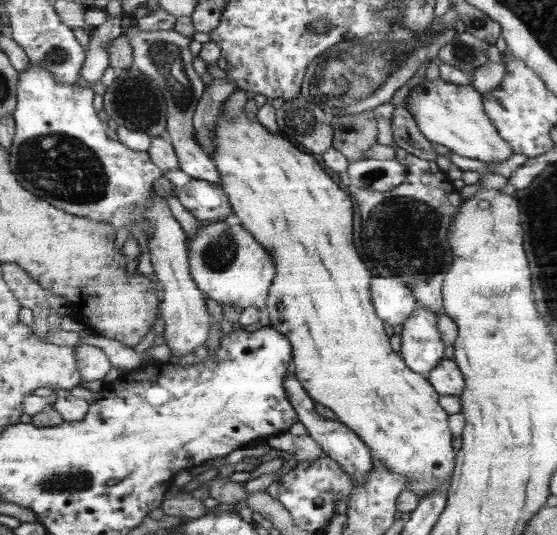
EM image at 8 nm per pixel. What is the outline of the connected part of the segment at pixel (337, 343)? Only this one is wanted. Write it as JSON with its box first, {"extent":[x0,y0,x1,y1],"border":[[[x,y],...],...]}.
{"extent":[210,108,457,500],"border":[[[222,108],[221,113],[218,114],[218,119],[216,119],[216,131],[213,132],[213,139],[215,150],[210,156],[212,156],[217,169],[220,171],[221,182],[219,184],[228,195],[233,213],[240,218],[241,225],[250,231],[250,234],[253,234],[253,237],[273,255],[273,263],[277,267],[277,274],[269,288],[266,308],[268,308],[270,325],[277,328],[278,331],[282,332],[282,335],[286,336],[286,339],[290,340],[294,354],[292,366],[294,376],[296,376],[304,391],[315,404],[322,404],[332,410],[338,422],[341,422],[359,436],[359,439],[370,449],[373,461],[378,459],[382,463],[386,463],[386,467],[390,468],[389,470],[405,475],[405,478],[409,479],[407,489],[417,494],[420,500],[428,496],[435,489],[438,489],[447,478],[451,478],[452,472],[456,469],[457,456],[454,456],[454,446],[452,446],[449,414],[440,406],[436,388],[432,386],[424,375],[410,370],[399,352],[393,350],[390,342],[390,329],[385,325],[384,320],[376,314],[376,307],[373,305],[372,297],[372,274],[370,274],[368,266],[358,256],[358,252],[356,252],[356,248],[352,244],[352,224],[354,224],[352,206],[354,204],[352,204],[350,196],[318,166],[318,162],[310,156],[309,152],[298,150],[290,140],[286,140],[282,136],[280,131],[277,135],[272,135],[258,122],[256,116],[254,119],[250,119],[245,110],[241,110],[241,114],[238,114],[238,117],[226,117]]]}

